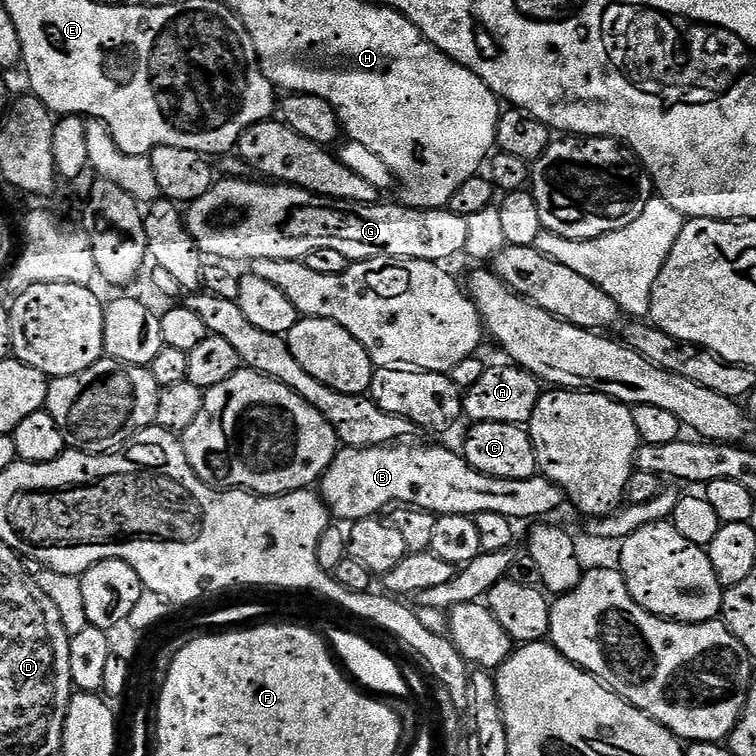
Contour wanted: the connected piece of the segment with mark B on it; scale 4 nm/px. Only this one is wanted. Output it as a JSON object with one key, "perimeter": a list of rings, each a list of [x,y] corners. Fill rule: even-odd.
{"perimeter":[[[404,442],[383,448],[345,448],[341,447],[332,465],[324,471],[318,484],[318,492],[329,513],[340,520],[355,522],[371,516],[379,517],[383,508],[407,506],[421,508],[427,512],[435,512],[437,516],[471,516],[473,518],[489,512],[505,517],[511,522],[518,520],[539,521],[548,518],[551,512],[565,507],[564,491],[554,482],[550,482],[539,474],[528,480],[499,480],[493,476],[482,474],[468,465],[459,451],[451,452],[448,448],[407,448]]]}

